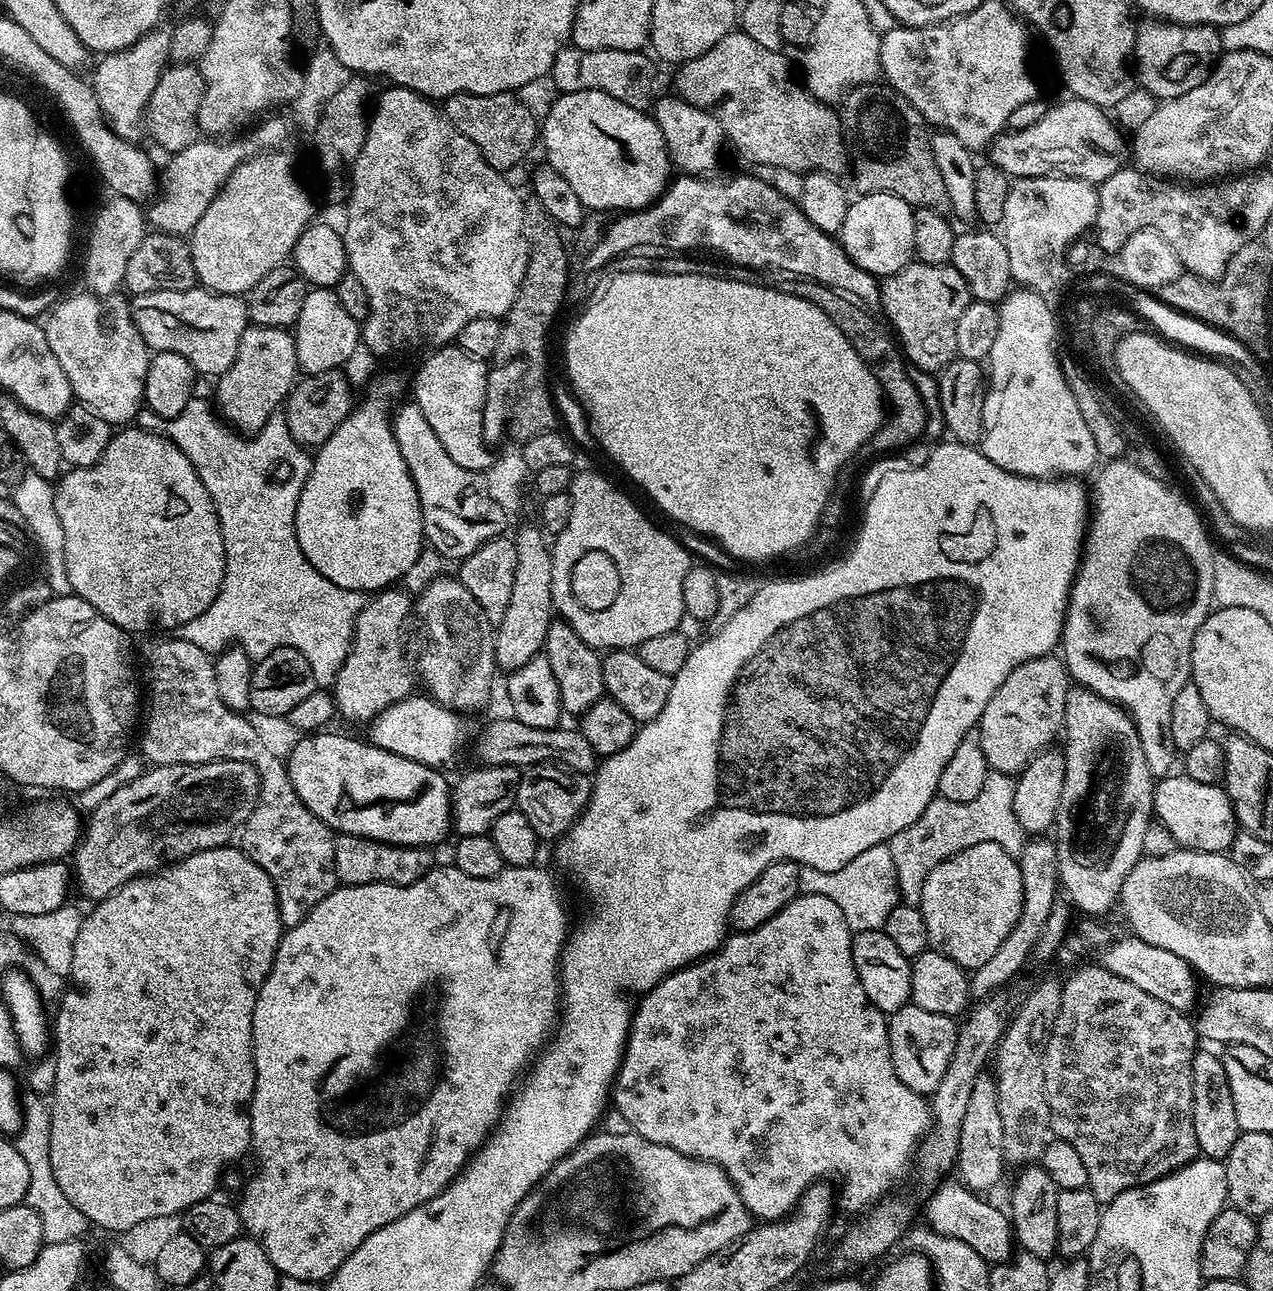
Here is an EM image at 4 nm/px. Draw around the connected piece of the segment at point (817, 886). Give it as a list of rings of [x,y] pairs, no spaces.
[[[887,844],[862,850],[862,854],[850,858],[842,870],[827,872],[801,867],[800,891],[805,896],[822,894],[822,898],[830,898],[830,902],[835,902],[838,910],[842,910],[842,918],[846,918],[853,933],[883,929],[886,918],[890,918],[890,910],[894,910],[900,900],[898,874],[894,870],[894,857],[890,855]]]

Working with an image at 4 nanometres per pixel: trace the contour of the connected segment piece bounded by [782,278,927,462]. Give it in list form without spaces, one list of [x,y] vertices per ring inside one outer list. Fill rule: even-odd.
[[[788,278],[785,281],[782,284],[784,291],[792,292],[798,298],[806,298],[814,302],[814,306],[822,309],[830,318],[830,322],[834,322],[834,326],[838,326],[838,330],[842,330],[842,334],[846,334],[846,338],[852,341],[854,350],[858,350],[860,357],[866,361],[868,368],[878,378],[890,411],[885,415],[879,430],[864,444],[868,452],[872,452],[872,462],[879,461],[887,452],[896,452],[899,448],[899,452],[909,449],[913,443],[925,435],[927,410],[923,405],[921,395],[918,394],[917,387],[910,380],[909,365],[897,341],[887,331],[884,333],[880,329],[881,321],[873,313],[862,310],[862,306],[854,306],[852,300],[838,298],[838,294],[834,294],[834,290],[830,290],[825,284],[799,278]]]

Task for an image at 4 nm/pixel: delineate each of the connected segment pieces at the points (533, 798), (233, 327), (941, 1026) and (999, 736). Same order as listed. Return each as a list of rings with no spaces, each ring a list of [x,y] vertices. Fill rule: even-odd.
[[[533,764],[520,773],[515,807],[519,808],[522,814],[526,814],[526,818],[530,818],[530,826],[534,826],[541,841],[555,842],[583,814],[590,797],[592,780],[585,773],[562,768],[559,764]]]
[[[199,286],[190,290],[158,290],[130,300],[132,321],[152,352],[177,352],[201,376],[218,378],[234,362],[238,342],[250,326],[244,296],[227,296]]]
[[[910,1002],[891,1013],[888,1016],[888,1037],[896,1077],[920,1096],[931,1097],[938,1082],[942,1082],[942,1074],[946,1074],[946,1066],[950,1066],[950,1058],[954,1058],[957,1031],[958,1024],[953,1017],[930,1014],[930,1010],[922,1010]]]
[[[1049,654],[1022,662],[994,690],[978,725],[982,754],[993,772],[1019,774],[1025,766],[1049,747],[1064,726],[1064,707],[1070,687],[1068,669],[1059,655]]]

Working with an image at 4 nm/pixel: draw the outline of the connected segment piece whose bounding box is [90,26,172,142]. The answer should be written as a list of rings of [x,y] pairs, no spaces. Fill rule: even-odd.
[[[157,26],[148,32],[142,38],[138,38],[138,42],[134,42],[129,48],[124,48],[120,52],[110,52],[99,57],[100,60],[91,69],[90,83],[94,94],[98,98],[98,106],[103,110],[108,125],[114,130],[114,134],[118,134],[122,139],[129,142],[139,141],[142,125],[144,124],[144,111],[148,108],[150,102],[150,94],[154,94],[154,86],[158,86],[158,78],[164,73],[165,68],[169,67],[170,57],[168,51],[172,45],[172,37],[167,31],[163,32],[163,27]]]

